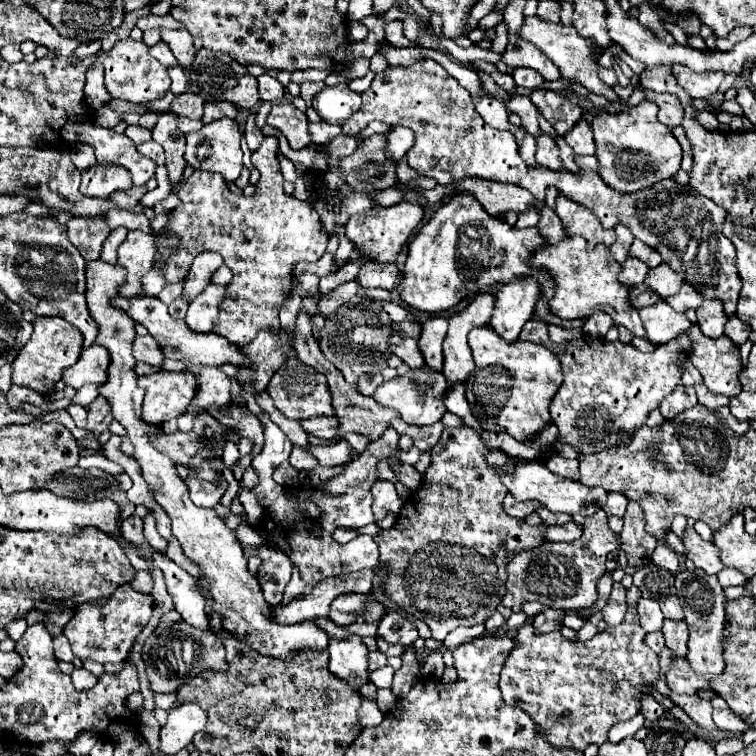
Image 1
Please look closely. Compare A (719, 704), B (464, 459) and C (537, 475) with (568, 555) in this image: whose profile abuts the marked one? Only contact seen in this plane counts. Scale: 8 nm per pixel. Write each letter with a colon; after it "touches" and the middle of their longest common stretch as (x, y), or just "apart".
A: apart
B: touches (507, 566)
C: touches (593, 513)

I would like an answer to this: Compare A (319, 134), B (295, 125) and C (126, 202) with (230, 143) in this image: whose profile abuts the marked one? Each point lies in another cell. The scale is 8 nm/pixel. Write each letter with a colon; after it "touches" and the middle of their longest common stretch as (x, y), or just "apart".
A: apart
B: apart
C: apart

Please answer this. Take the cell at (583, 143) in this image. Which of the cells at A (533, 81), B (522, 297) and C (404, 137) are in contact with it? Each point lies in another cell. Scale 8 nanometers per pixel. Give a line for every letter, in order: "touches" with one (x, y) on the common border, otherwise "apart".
A: apart
B: apart
C: apart

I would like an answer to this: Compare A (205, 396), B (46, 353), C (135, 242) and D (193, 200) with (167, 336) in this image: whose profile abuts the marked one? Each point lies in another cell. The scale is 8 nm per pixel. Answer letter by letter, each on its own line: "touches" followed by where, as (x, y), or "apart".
A: touches (211, 365)
B: apart
C: touches (130, 297)
D: touches (227, 339)

